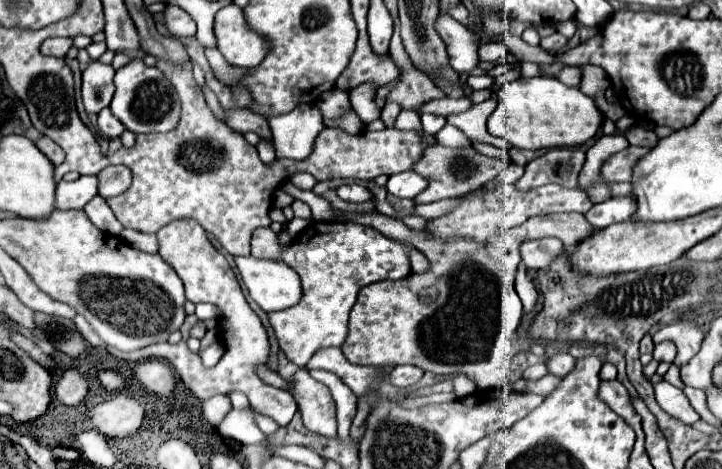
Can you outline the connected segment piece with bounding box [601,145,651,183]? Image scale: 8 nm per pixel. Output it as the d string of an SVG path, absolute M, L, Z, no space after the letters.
M629 145L625 151L615 153L607 163L603 163L601 167L601 175L607 181L631 181L631 167L635 167L635 159L641 159L643 155L647 155L647 147L633 147Z

